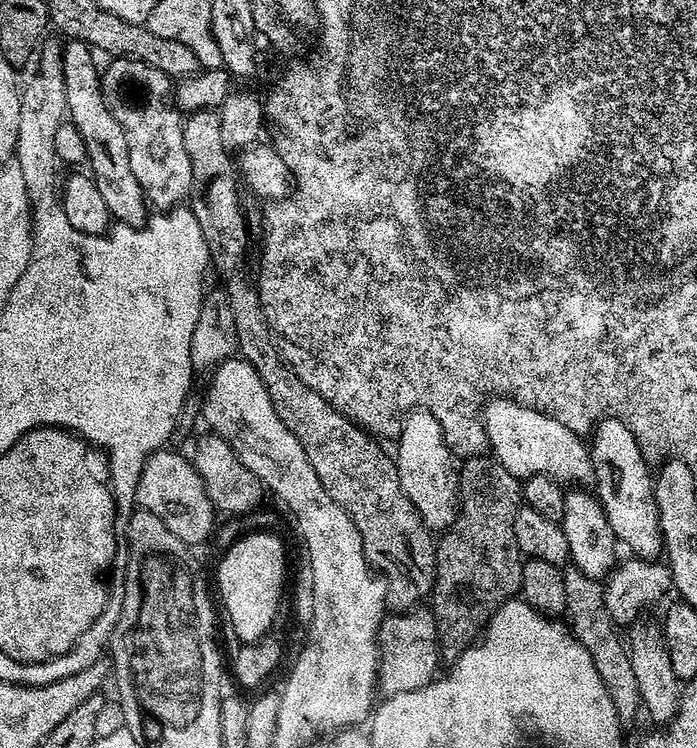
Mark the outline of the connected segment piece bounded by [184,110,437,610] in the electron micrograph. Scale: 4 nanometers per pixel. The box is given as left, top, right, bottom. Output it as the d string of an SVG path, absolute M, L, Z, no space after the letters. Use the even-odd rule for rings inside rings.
M193 111L184 120L184 141L186 154L190 154L190 166L194 169L190 207L194 218L198 218L198 226L202 226L202 238L206 238L208 243L208 259L211 267L220 275L220 280L224 283L221 284L223 291L228 293L230 310L234 314L236 347L239 355L246 362L250 362L254 370L258 370L258 378L262 378L262 386L266 386L266 394L270 394L270 402L274 402L278 418L282 418L290 434L294 434L294 438L302 442L302 450L306 450L306 458L310 458L310 466L314 466L318 482L326 486L326 494L330 494L330 498L334 498L334 502L338 502L338 506L342 506L342 510L350 514L354 526L358 526L358 534L362 538L368 563L379 573L385 588L388 589L388 604L394 606L393 609L396 610L415 608L423 601L420 600L423 596L425 599L431 593L432 583L436 581L437 541L422 522L410 498L406 498L402 482L398 478L395 459L389 453L387 456L369 433L355 424L349 416L337 410L323 394L304 384L303 378L294 369L284 365L284 360L276 349L277 337L264 313L257 285L253 281L252 284L248 281L248 220L244 217L244 208L240 205L240 192L236 189L238 164L228 143L222 138L219 111Z

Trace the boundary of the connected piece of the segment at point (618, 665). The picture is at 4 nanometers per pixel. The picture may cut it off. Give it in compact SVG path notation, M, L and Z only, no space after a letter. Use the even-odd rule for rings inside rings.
M568 566L564 568L566 582L566 616L570 621L570 631L576 635L578 642L586 646L590 658L594 658L594 670L602 678L607 693L618 714L621 723L628 724L637 712L640 712L641 701L634 670L630 666L630 658L625 641L618 633L618 626L610 618L610 610L606 610L604 584L601 581L582 574L582 570Z

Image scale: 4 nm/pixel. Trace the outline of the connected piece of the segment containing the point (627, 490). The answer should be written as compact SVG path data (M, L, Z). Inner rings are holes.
M615 418L603 421L591 433L592 475L594 495L604 507L610 530L614 530L617 541L628 543L633 557L654 560L661 555L664 535L660 529L660 515L656 505L654 472L646 462L634 434L630 434L627 423Z

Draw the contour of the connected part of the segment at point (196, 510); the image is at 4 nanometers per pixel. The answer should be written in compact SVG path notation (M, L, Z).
M168 451L151 452L144 461L134 500L143 511L162 518L166 530L170 530L174 538L189 546L197 546L196 544L202 543L211 534L218 512L212 507L206 486L202 478L196 475L196 468L191 459L180 452Z

